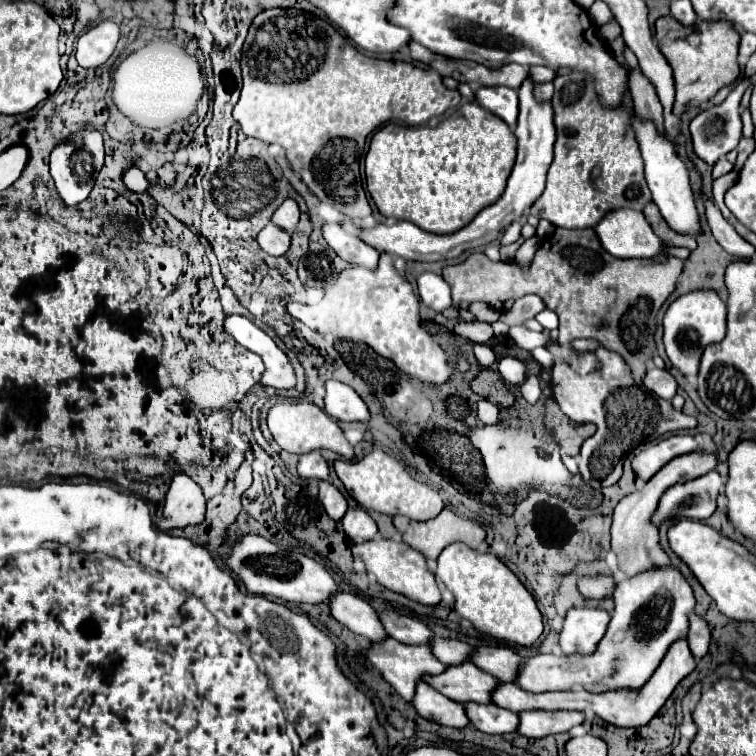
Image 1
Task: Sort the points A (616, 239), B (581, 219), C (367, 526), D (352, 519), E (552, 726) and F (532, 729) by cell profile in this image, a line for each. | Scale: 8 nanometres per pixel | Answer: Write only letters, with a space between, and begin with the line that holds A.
A
B
C D
E F

